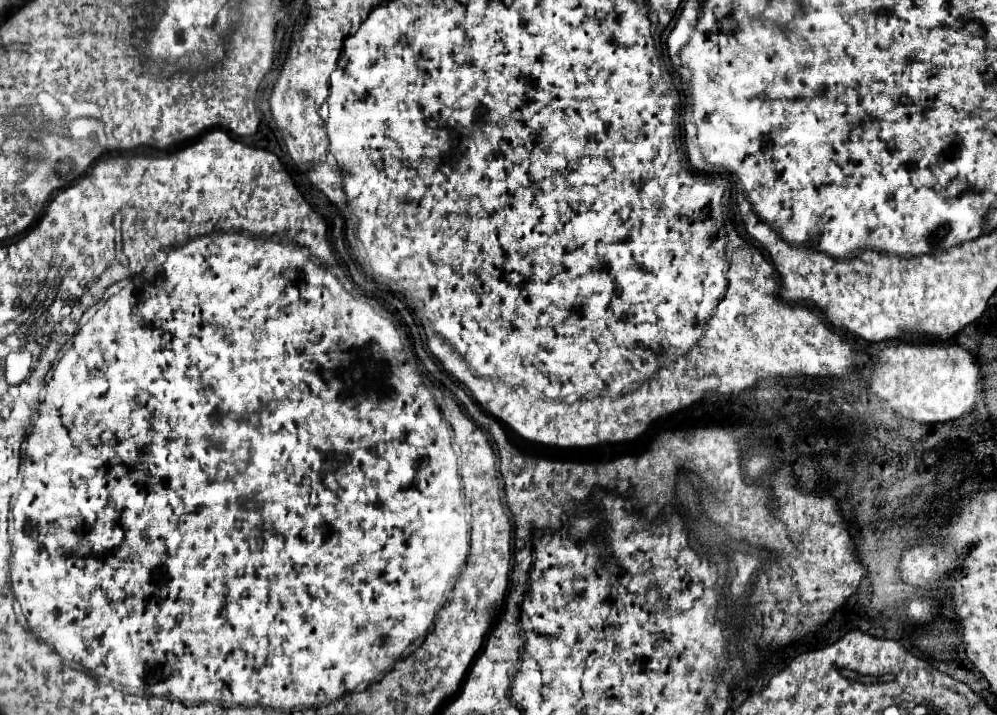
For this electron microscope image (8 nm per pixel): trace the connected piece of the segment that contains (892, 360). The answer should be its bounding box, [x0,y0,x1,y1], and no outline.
[871,342,981,422]

